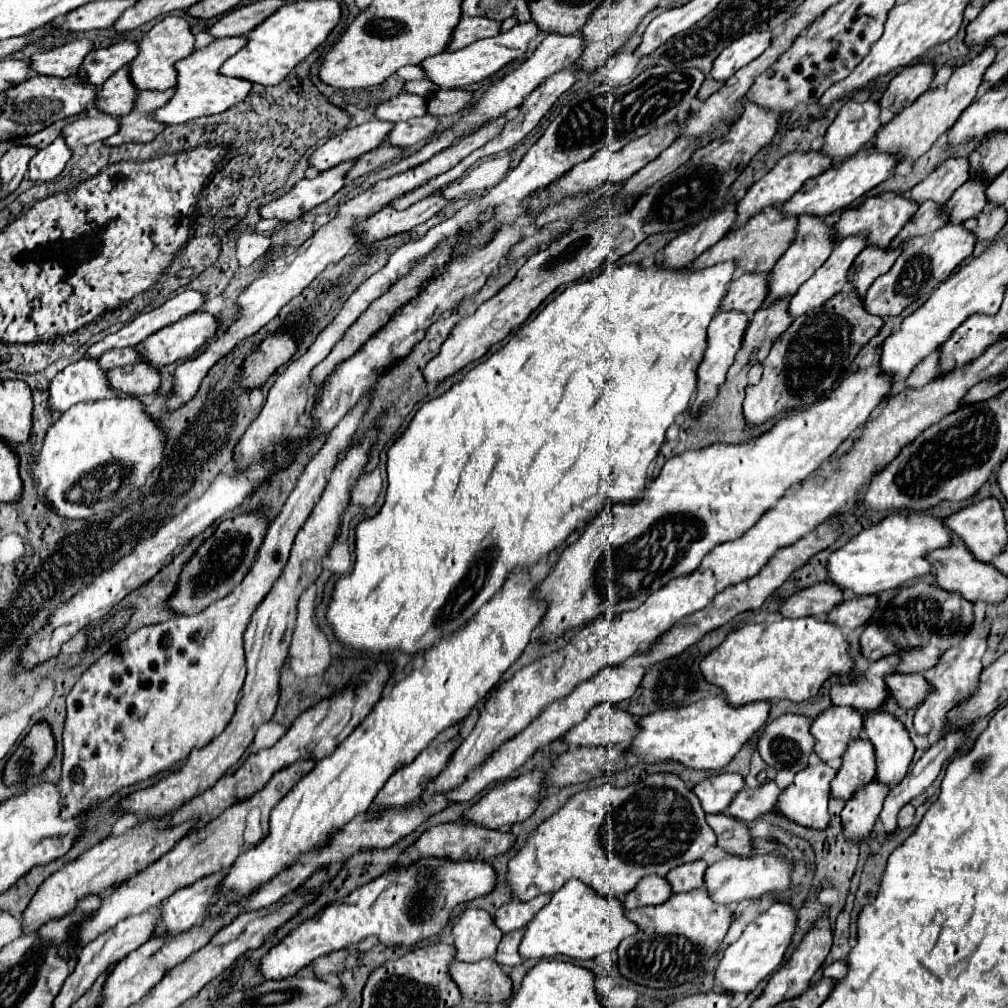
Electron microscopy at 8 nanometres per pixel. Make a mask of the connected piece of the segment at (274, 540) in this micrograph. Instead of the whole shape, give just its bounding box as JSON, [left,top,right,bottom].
[61,387,373,819]

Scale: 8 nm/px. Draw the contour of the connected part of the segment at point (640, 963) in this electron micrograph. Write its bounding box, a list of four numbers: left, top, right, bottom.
[619,887,733,989]

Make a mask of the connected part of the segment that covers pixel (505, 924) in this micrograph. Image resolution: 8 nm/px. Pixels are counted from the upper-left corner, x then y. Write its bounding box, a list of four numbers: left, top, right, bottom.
[495,893,551,933]

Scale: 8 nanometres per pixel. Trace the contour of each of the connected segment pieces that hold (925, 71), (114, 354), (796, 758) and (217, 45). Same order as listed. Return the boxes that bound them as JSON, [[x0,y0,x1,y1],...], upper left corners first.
[[879,61,933,113],[101,347,139,369],[757,713,815,771],[153,35,253,125]]

